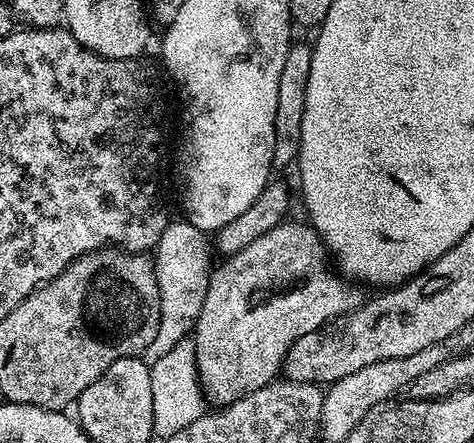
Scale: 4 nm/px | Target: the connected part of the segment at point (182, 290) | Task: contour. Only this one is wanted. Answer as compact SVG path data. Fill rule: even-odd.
M173 220L165 226L153 249L153 267L160 290L160 320L155 339L144 349L140 358L150 368L167 354L175 344L184 341L191 333L202 311L207 296L209 276L213 271L211 246L206 235L184 220Z

